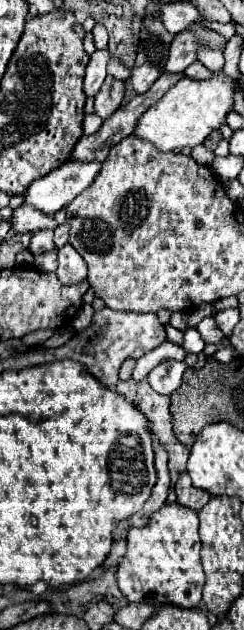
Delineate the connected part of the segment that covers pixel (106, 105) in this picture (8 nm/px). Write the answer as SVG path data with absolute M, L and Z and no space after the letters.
M112 75L106 77L102 83L100 91L96 93L96 103L94 103L94 113L100 115L102 119L108 119L116 109L122 107L122 99L126 95L124 81L114 79Z

